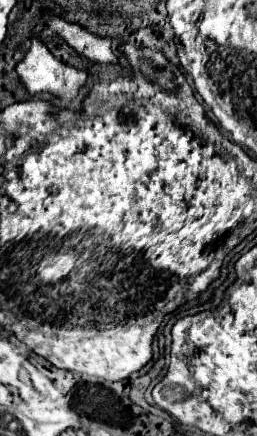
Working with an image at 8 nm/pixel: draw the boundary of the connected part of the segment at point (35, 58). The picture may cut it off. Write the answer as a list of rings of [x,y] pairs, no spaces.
[[[32,37],[32,47],[26,53],[24,61],[18,63],[16,73],[20,75],[22,83],[26,85],[28,93],[52,93],[60,99],[74,99],[78,89],[86,83],[88,73],[78,71],[70,65],[58,61],[48,47]]]

